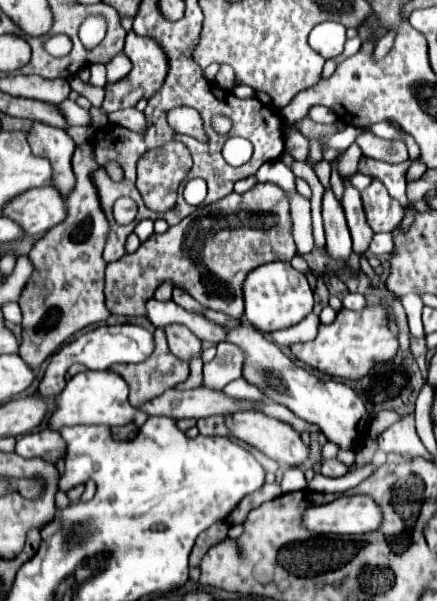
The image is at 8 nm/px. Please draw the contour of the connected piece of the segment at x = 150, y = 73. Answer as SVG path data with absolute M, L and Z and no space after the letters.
M129 32L127 40L125 40L125 54L131 58L133 70L123 80L119 80L115 84L105 84L103 112L107 112L107 114L121 110L121 108L133 108L141 98L149 100L161 88L161 84L167 76L167 58L155 40L141 38L141 36L135 36L135 32Z

